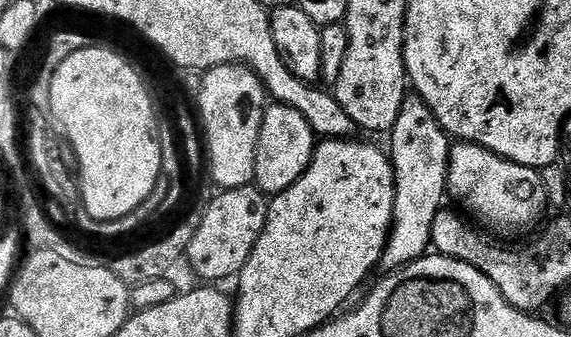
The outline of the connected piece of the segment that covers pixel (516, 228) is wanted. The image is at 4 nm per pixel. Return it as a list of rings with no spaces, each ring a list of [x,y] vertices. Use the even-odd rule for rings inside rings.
[[[452,144],[447,188],[450,196],[456,197],[488,234],[499,239],[511,239],[507,237],[519,237],[529,232],[538,223],[543,209],[548,208],[547,192],[540,170],[498,157],[480,145]]]

